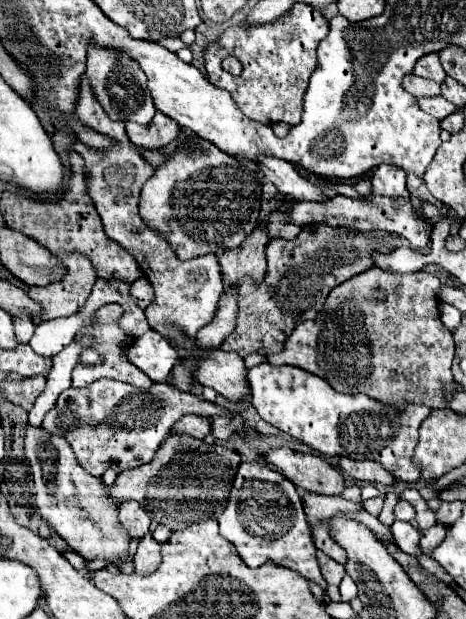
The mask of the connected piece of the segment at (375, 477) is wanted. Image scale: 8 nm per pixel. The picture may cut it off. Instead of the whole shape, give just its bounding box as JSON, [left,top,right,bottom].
[339,457,395,485]

